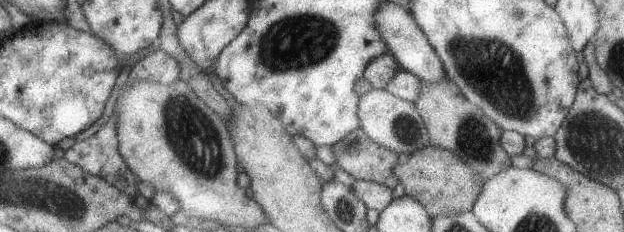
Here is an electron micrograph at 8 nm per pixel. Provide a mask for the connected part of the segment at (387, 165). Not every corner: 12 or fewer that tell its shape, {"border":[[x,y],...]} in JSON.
{"border":[[362,127],[331,147],[355,180],[399,185],[401,155]]}

